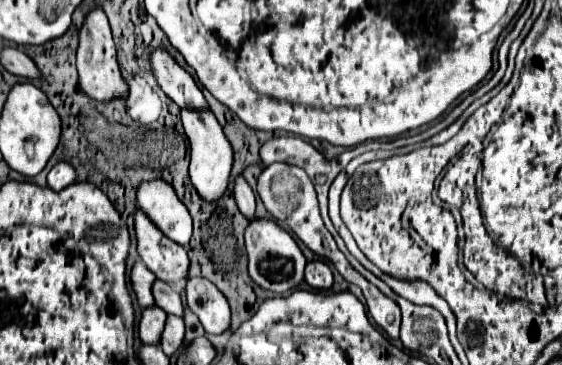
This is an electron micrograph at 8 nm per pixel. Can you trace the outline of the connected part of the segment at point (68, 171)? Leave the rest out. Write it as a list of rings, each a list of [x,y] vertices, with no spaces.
[[[59,162],[47,174],[47,186],[53,190],[63,190],[75,182],[75,168],[67,162]]]

